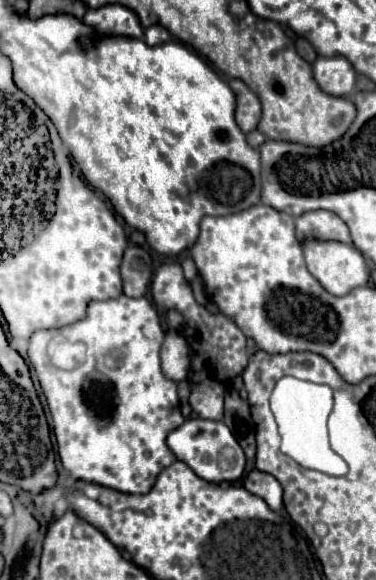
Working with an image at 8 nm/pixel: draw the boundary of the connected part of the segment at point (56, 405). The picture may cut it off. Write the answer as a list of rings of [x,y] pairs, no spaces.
[[[127,295],[109,301],[91,301],[87,307],[87,317],[59,329],[59,333],[65,335],[69,341],[85,343],[85,357],[81,365],[73,369],[61,369],[53,363],[53,357],[49,353],[53,331],[35,331],[31,335],[29,361],[37,373],[53,417],[53,433],[63,467],[69,471],[73,481],[103,485],[119,493],[149,491],[161,469],[169,467],[169,463],[175,461],[175,455],[169,451],[165,437],[169,431],[177,429],[183,423],[183,415],[179,411],[177,383],[167,379],[159,365],[159,349],[165,331],[153,303],[147,297],[131,299]]]

